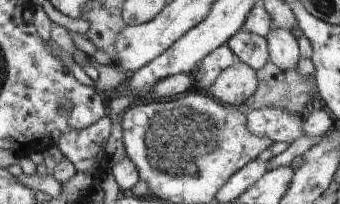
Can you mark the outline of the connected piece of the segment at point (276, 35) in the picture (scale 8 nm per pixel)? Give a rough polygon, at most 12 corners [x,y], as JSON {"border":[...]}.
{"border":[[272,29],[265,37],[269,59],[282,70],[296,68],[297,36]]}

